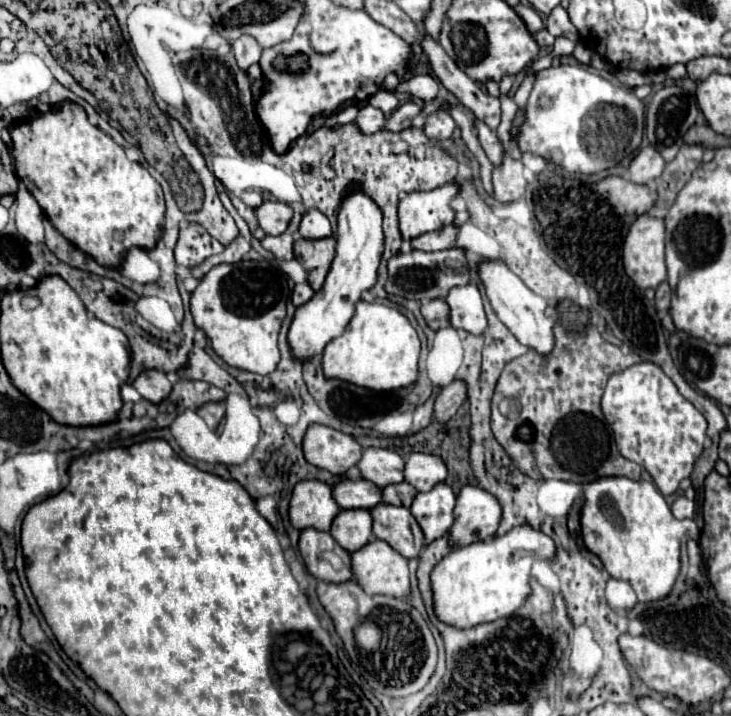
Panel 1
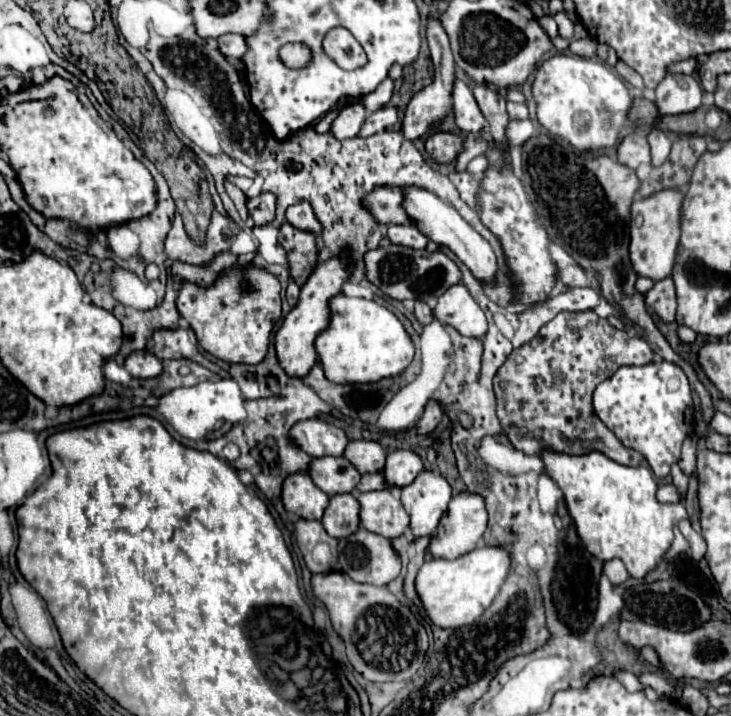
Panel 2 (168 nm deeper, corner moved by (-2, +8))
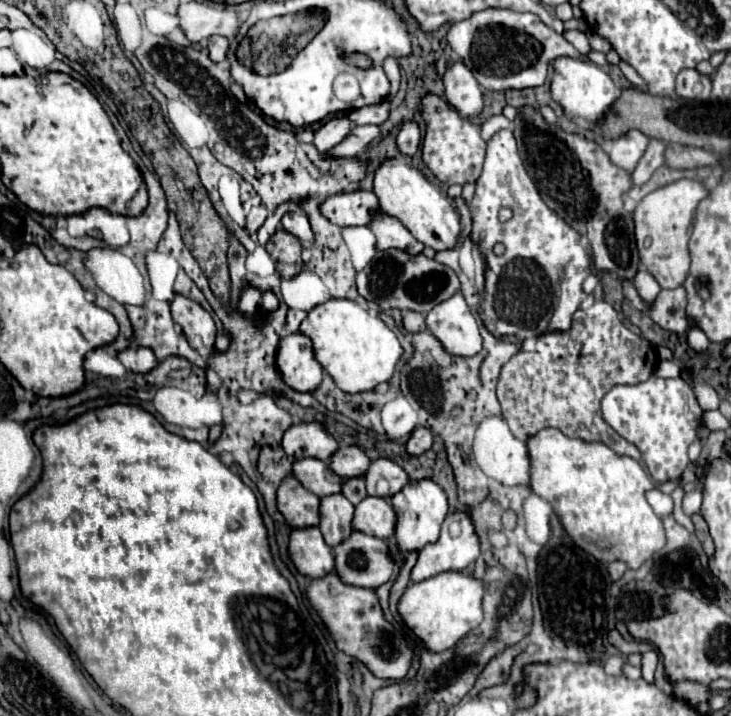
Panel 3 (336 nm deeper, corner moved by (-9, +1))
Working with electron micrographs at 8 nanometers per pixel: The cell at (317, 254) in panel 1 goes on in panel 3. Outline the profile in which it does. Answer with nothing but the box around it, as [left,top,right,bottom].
[267,228,305,278]

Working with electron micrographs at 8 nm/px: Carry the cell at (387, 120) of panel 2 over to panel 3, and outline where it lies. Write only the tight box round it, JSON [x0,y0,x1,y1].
[329,126,381,158]

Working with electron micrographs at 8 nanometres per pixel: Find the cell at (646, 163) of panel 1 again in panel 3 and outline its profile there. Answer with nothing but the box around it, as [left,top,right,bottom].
[609,130,649,172]

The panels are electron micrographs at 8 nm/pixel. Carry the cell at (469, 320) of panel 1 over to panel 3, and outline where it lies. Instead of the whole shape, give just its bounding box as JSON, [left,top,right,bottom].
[427,292,483,356]

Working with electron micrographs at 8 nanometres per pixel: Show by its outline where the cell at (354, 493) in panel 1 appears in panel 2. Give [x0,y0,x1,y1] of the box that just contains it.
[308,457,360,497]

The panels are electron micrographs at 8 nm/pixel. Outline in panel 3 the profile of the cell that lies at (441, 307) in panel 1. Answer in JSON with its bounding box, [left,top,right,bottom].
[403,310,427,332]

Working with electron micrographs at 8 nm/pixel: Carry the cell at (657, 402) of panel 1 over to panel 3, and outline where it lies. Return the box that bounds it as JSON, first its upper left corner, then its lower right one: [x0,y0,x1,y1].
[601,376,703,482]

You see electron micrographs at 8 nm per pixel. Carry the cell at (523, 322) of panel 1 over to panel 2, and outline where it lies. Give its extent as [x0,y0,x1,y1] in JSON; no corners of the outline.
[402,187,496,283]

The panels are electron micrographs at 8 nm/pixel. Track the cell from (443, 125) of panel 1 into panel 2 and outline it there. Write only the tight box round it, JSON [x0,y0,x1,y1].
[402,19,454,141]

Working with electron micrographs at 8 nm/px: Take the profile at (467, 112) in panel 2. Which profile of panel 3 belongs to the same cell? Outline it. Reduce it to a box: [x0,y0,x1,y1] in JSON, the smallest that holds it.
[445,62,483,120]

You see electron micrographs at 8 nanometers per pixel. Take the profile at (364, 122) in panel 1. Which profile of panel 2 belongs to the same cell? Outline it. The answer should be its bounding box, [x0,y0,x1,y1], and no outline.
[330,103,368,139]

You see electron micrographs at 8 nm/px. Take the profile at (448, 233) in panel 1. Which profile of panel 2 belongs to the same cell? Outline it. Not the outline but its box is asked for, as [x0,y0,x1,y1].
[386,225,428,249]

